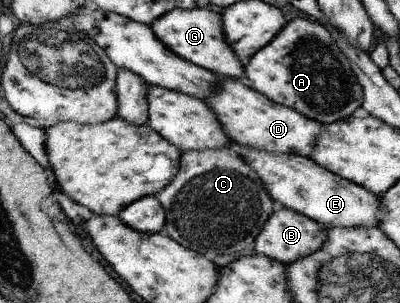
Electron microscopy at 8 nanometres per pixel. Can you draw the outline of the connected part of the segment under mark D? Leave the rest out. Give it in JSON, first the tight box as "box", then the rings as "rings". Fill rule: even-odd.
{"box":[205,77,322,159],"rings":[[[221,77],[217,89],[205,100],[210,110],[222,124],[222,130],[231,142],[244,148],[266,150],[280,154],[297,154],[310,159],[322,124],[303,116],[290,107],[271,101],[256,92],[248,82],[230,77]]]}

